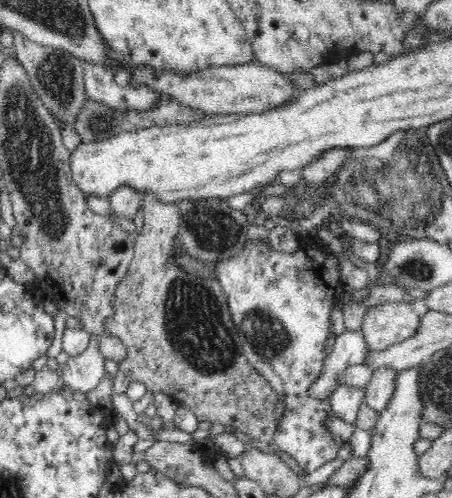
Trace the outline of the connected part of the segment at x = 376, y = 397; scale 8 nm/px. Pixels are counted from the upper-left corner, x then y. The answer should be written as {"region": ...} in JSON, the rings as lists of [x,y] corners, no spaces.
{"region":[[[380,368],[373,370],[365,392],[365,403],[378,413],[385,410],[393,398],[395,392],[395,382],[397,372],[394,369]]]}

